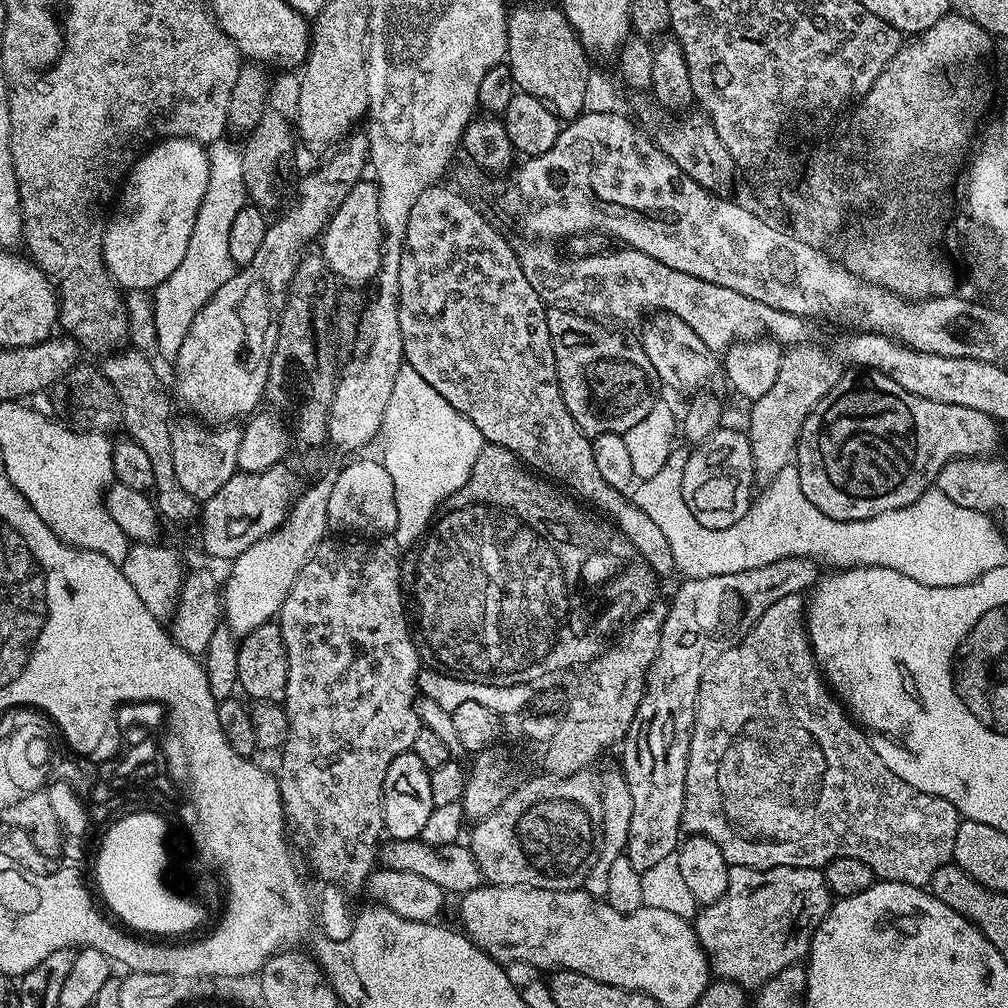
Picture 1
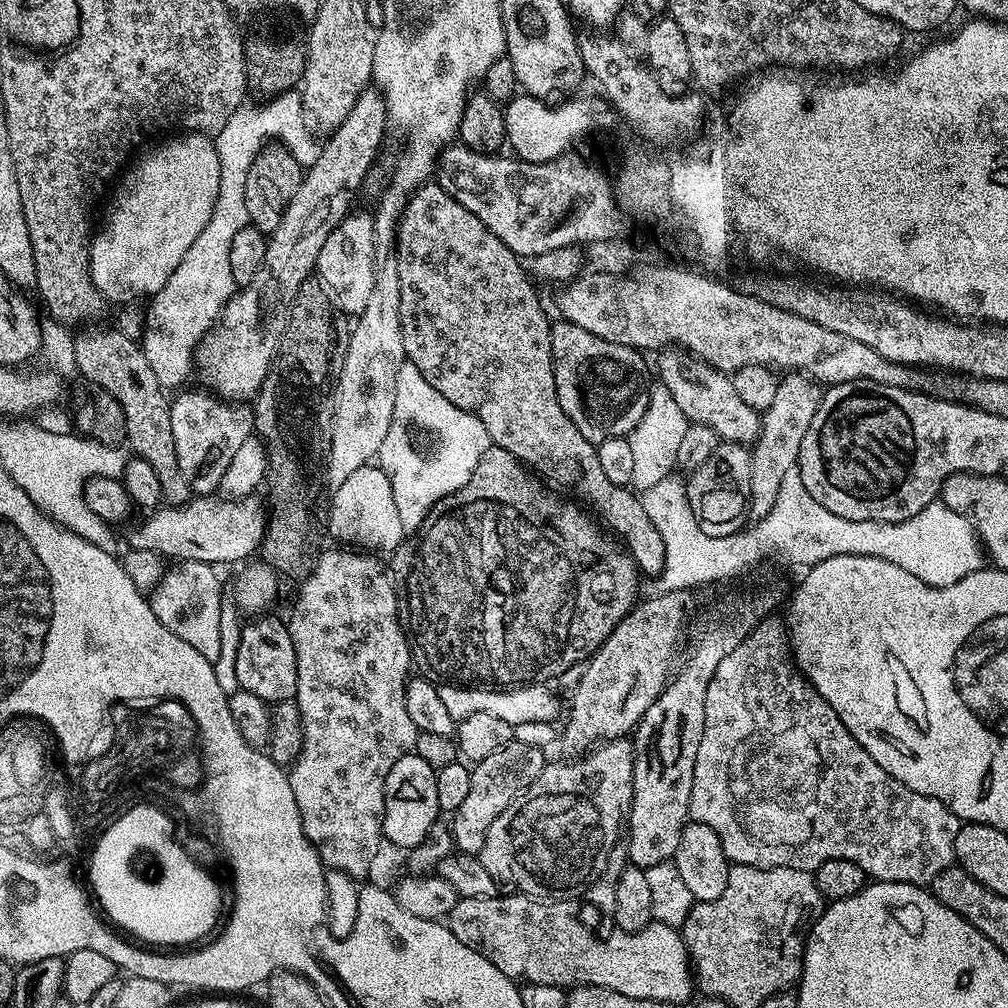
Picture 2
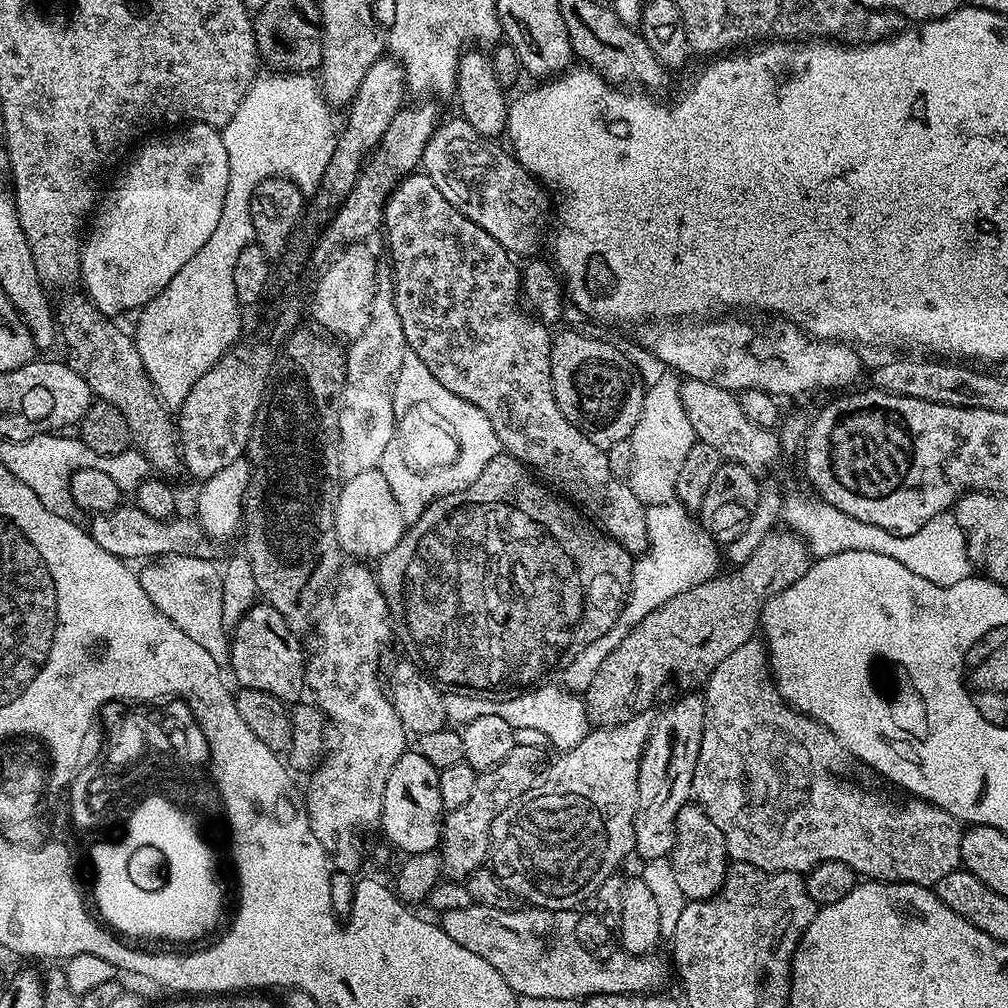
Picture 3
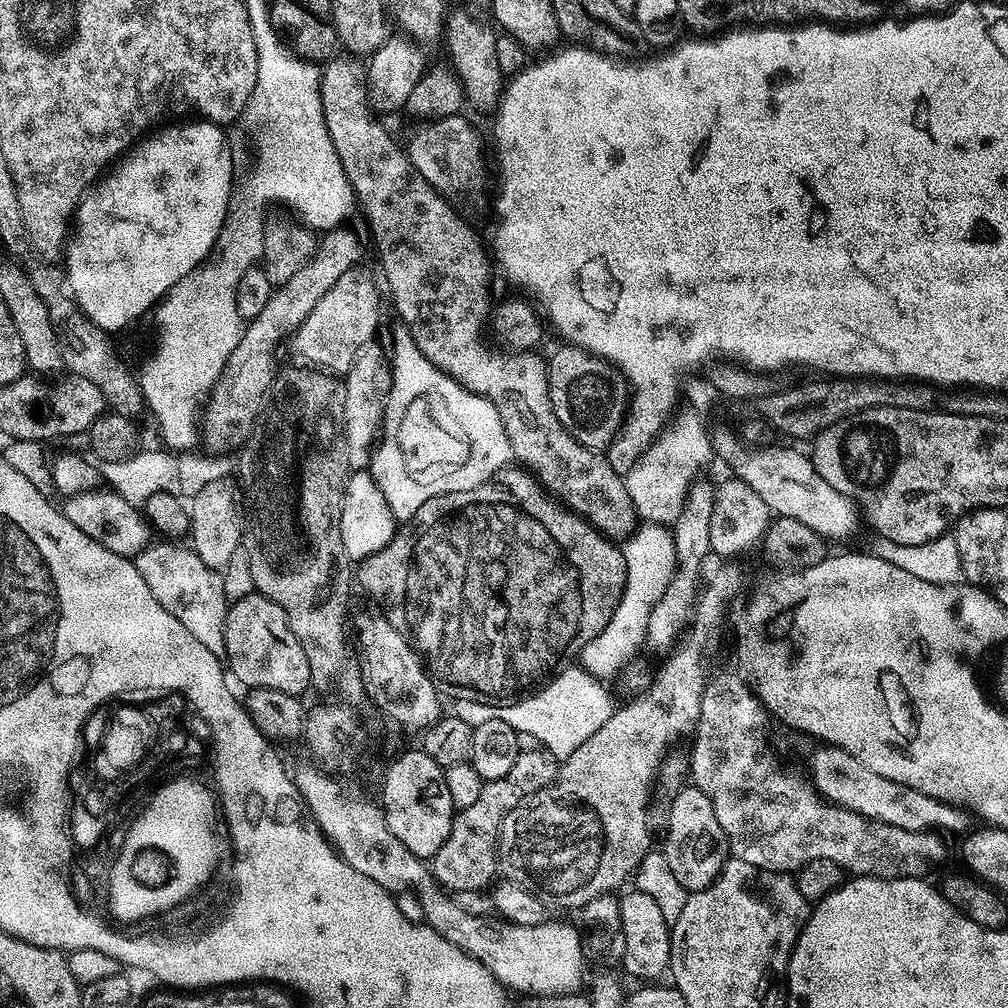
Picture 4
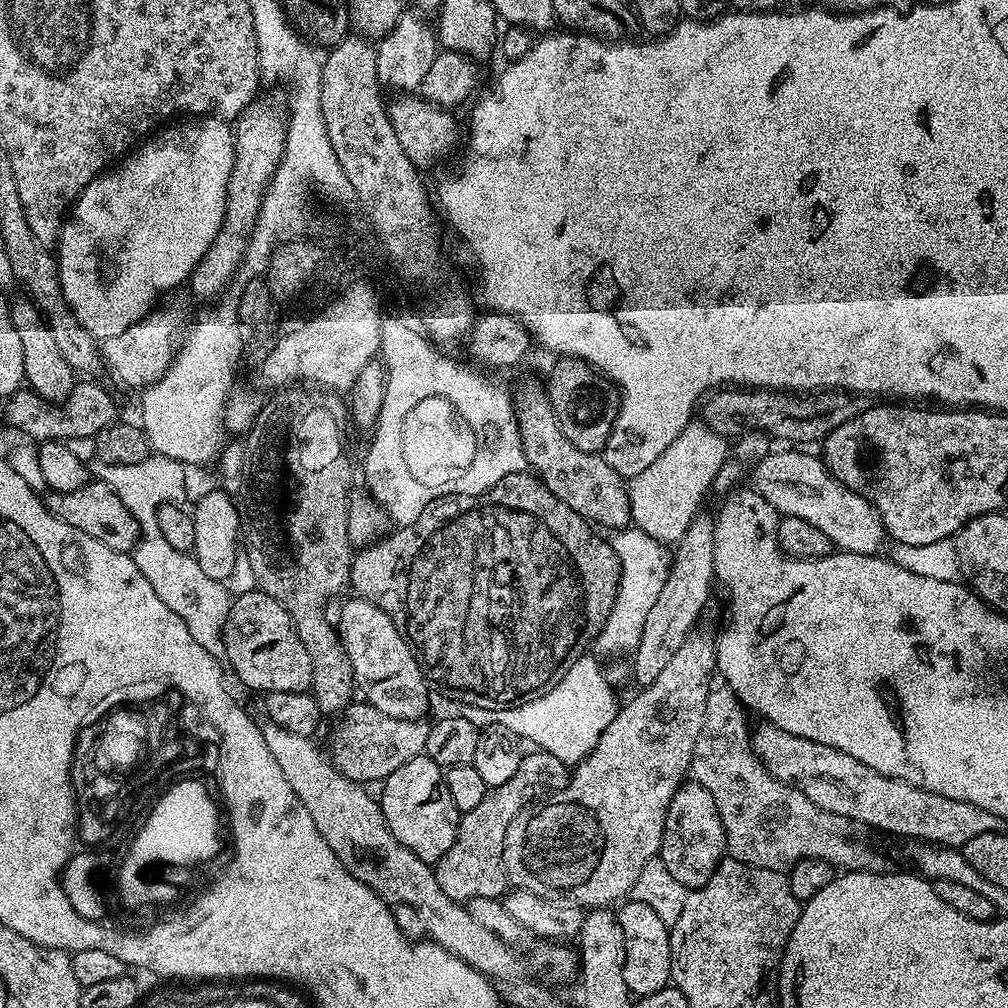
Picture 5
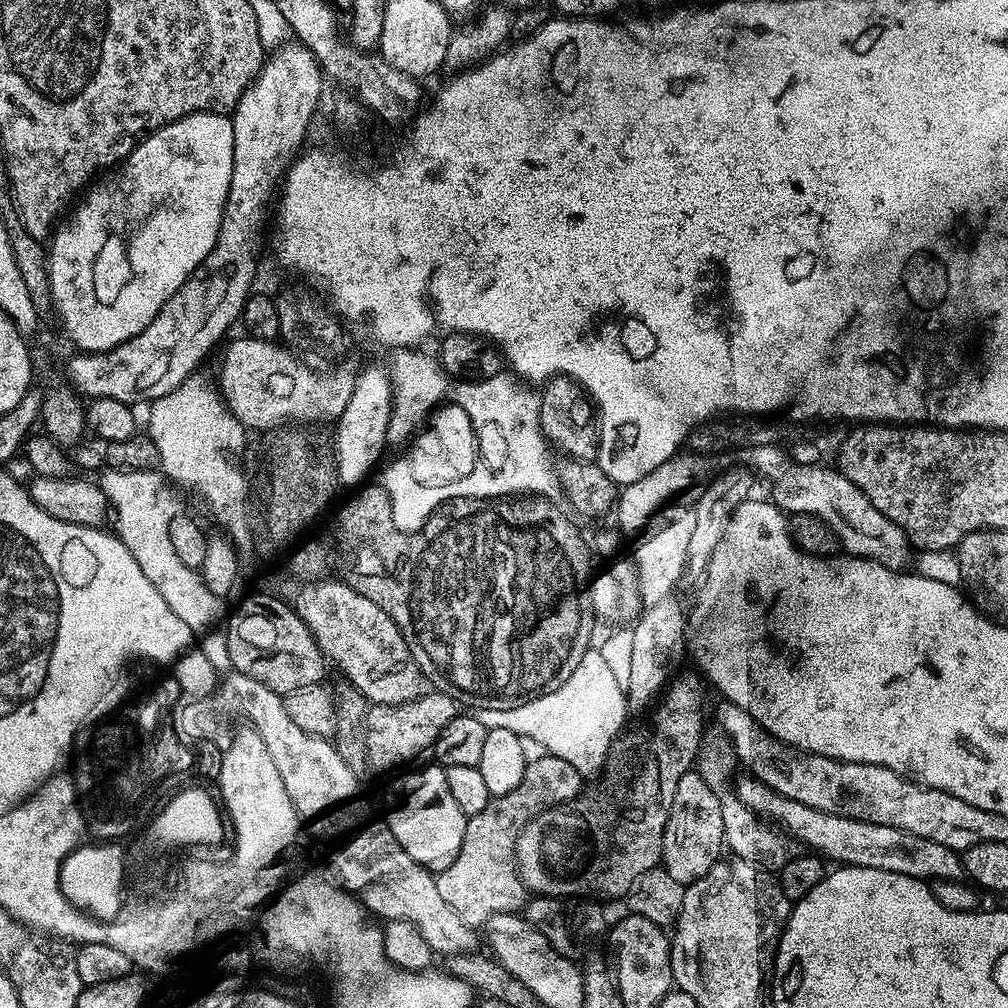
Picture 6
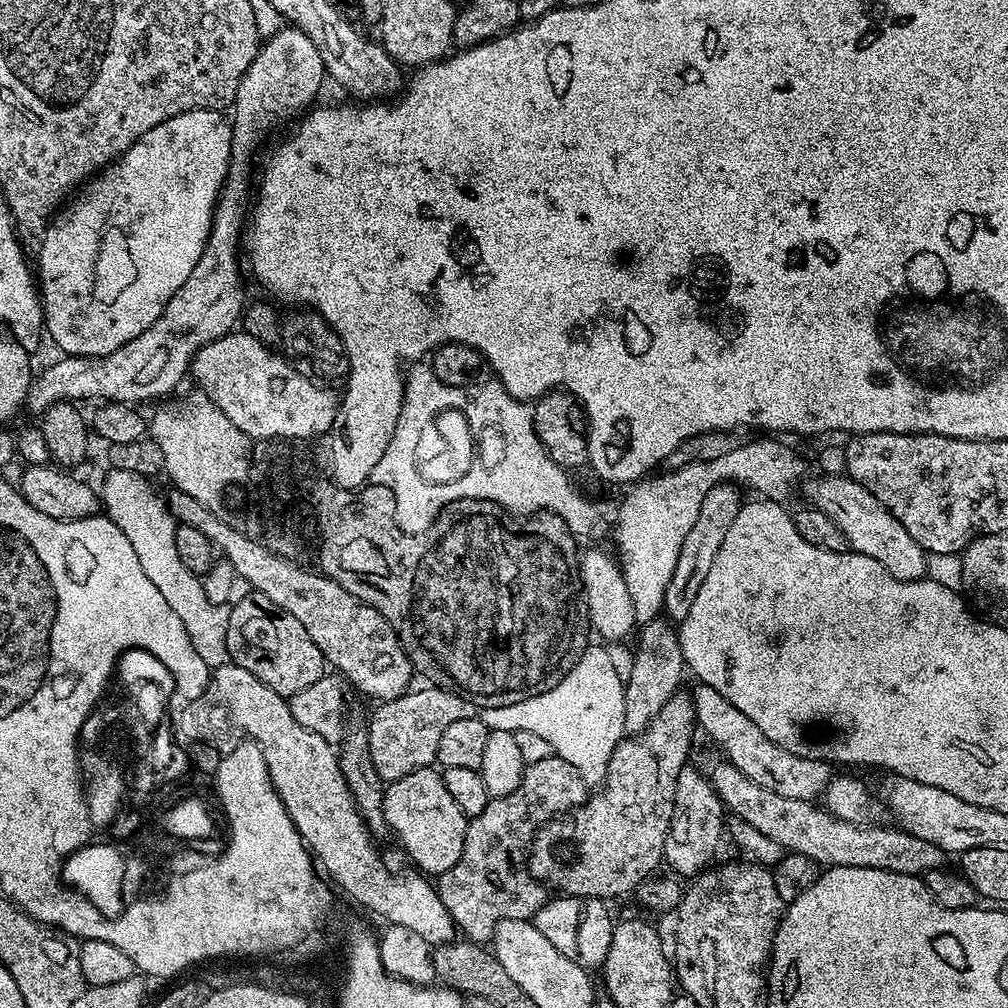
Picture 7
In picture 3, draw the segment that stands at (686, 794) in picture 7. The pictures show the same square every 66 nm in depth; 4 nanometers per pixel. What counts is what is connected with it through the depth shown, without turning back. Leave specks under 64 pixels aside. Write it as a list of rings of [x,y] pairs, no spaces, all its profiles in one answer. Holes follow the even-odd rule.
[[[689,802],[682,810],[678,810],[676,841],[670,859],[685,901],[710,898],[724,885],[730,863],[726,838],[722,838],[722,830],[710,822],[710,818],[695,802]]]

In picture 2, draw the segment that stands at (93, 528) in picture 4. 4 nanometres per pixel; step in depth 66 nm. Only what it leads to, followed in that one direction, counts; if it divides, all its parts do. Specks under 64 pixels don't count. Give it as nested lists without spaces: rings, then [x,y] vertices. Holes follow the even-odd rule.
[[[255,495],[239,498],[212,500],[216,498],[193,498],[185,505],[161,506],[145,518],[141,524],[136,524],[128,532],[129,549],[150,550],[157,555],[167,558],[172,562],[193,560],[194,562],[206,562],[213,566],[220,564],[236,564],[239,560],[247,561],[257,555],[258,549],[264,540],[266,527],[266,508],[263,503],[256,501]]]

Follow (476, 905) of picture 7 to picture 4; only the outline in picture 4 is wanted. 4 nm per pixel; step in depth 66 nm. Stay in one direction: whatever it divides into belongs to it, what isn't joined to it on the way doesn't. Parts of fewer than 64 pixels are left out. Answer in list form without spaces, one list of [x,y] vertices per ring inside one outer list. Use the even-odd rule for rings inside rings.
[[[547,750],[521,752],[505,776],[487,781],[478,799],[453,815],[446,842],[442,842],[430,858],[432,879],[449,893],[487,889],[498,876],[498,841],[506,814],[517,808],[529,794],[551,784],[557,771],[558,760]]]

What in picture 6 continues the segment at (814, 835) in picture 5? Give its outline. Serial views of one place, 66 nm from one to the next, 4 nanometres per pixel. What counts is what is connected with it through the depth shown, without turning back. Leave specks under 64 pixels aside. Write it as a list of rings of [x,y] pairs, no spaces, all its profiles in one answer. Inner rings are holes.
[[[709,731],[699,741],[698,761],[700,760],[700,765],[698,765],[698,771],[700,777],[706,782],[706,786],[710,786],[710,790],[714,790],[714,794],[718,794],[720,803],[724,806],[722,818],[724,819],[724,842],[727,851],[735,859],[755,864],[757,868],[765,870],[784,868],[789,859],[785,846],[776,840],[772,841],[771,830],[773,831],[773,829],[767,823],[761,822],[756,813],[749,811],[749,808],[736,797],[732,783],[728,785],[732,780],[732,771],[738,768],[731,740],[719,731],[717,731],[718,733],[711,732]]]

